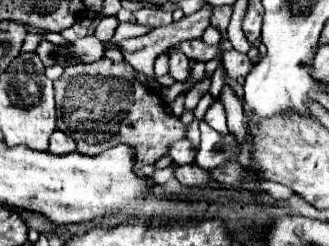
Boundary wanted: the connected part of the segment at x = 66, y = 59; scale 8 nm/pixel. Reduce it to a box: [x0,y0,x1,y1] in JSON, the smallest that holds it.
[36,36,106,66]

